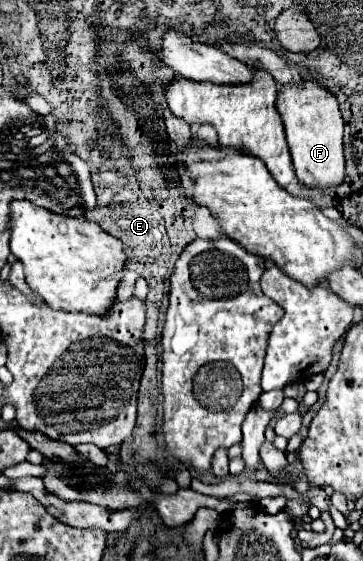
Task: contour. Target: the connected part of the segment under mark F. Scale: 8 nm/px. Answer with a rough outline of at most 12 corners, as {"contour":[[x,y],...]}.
{"contour":[[307,81],[277,91],[299,183],[343,185],[337,99]]}

